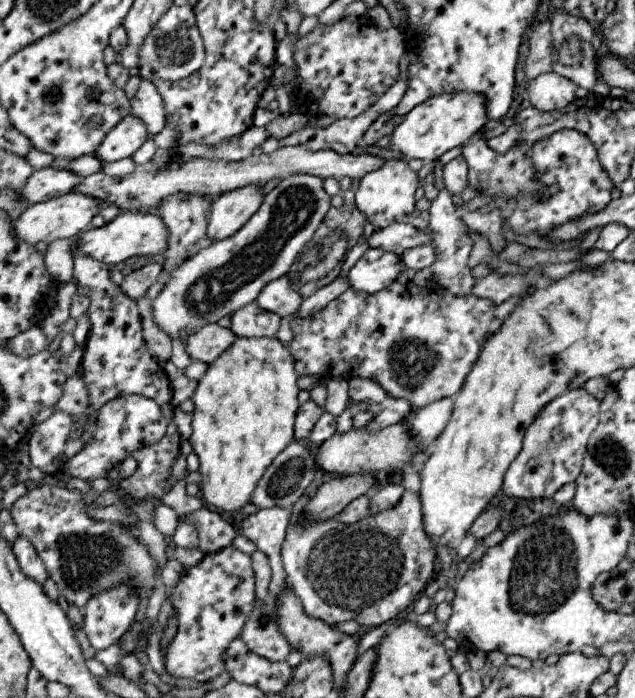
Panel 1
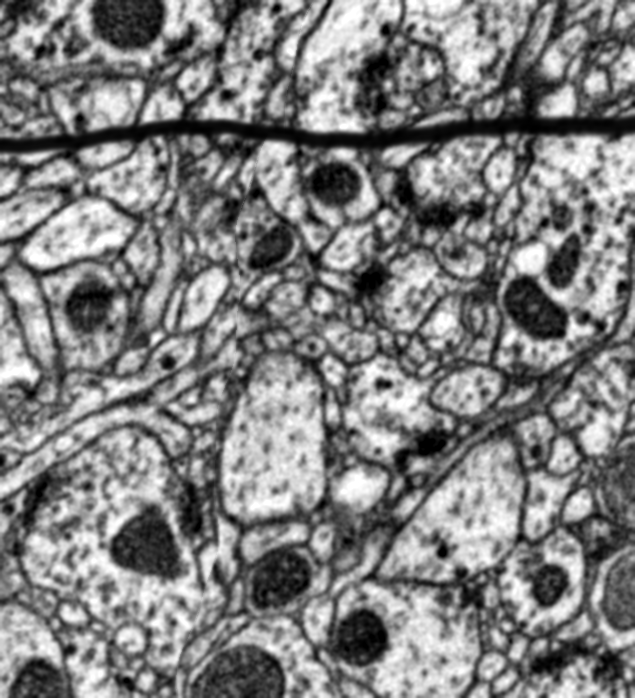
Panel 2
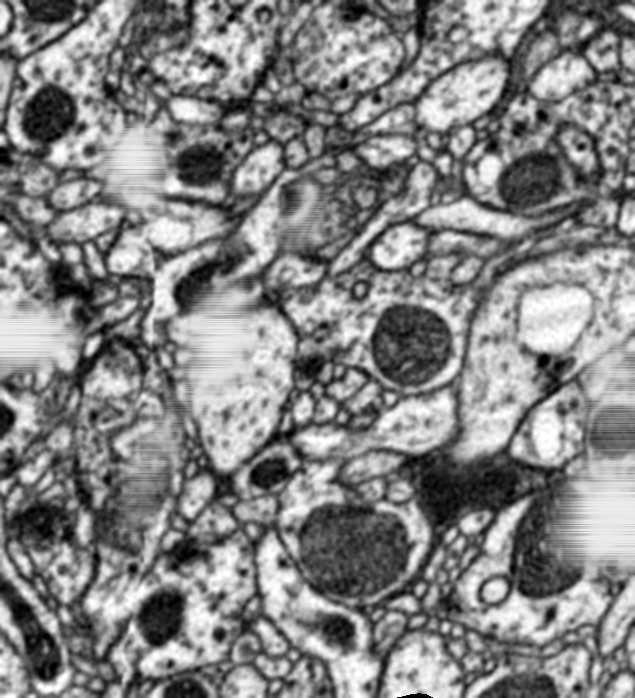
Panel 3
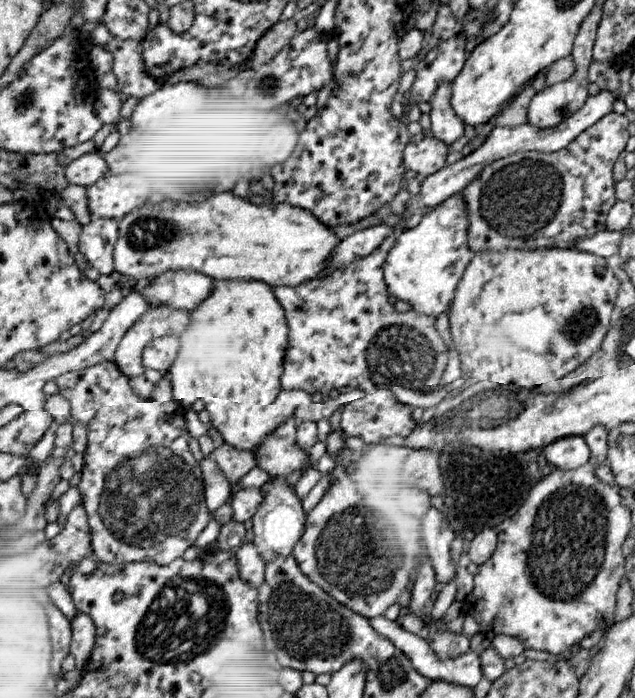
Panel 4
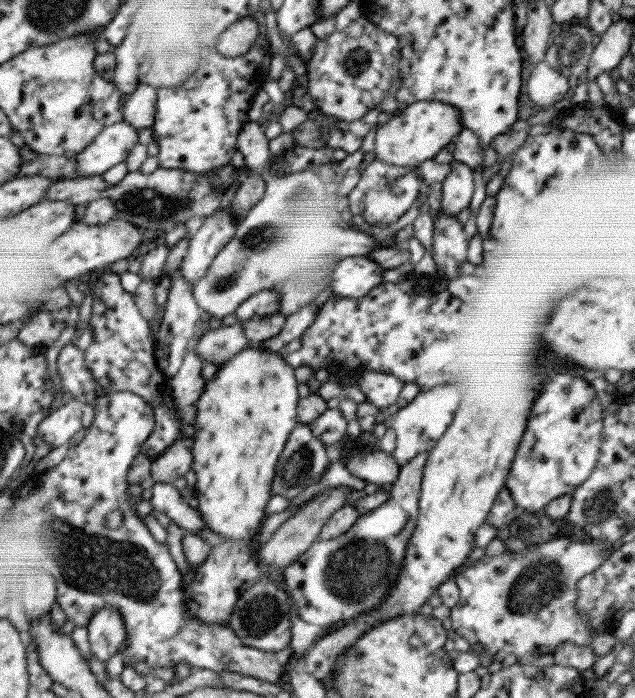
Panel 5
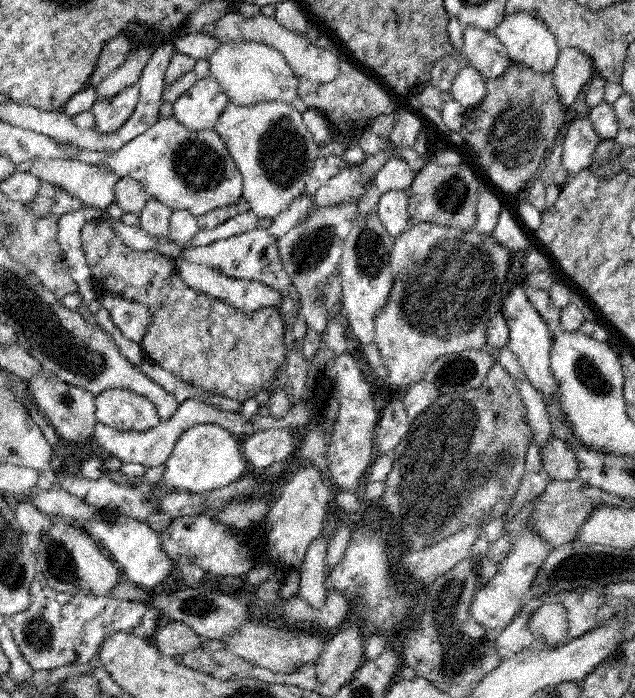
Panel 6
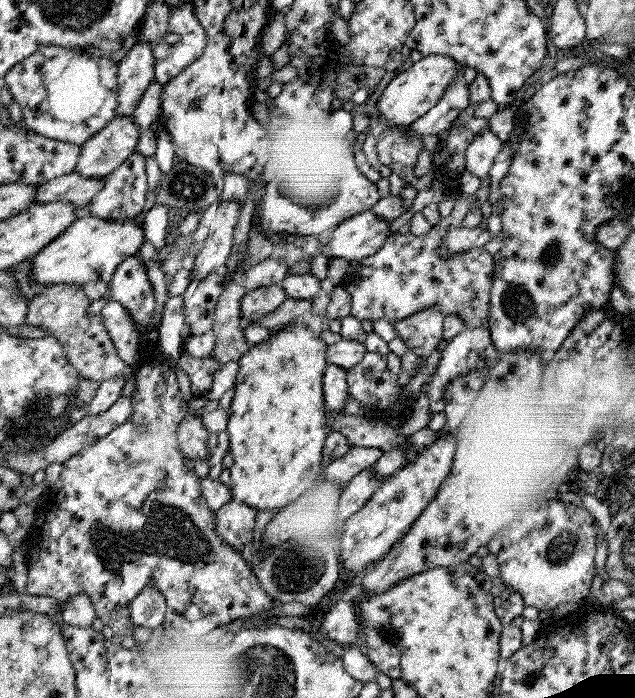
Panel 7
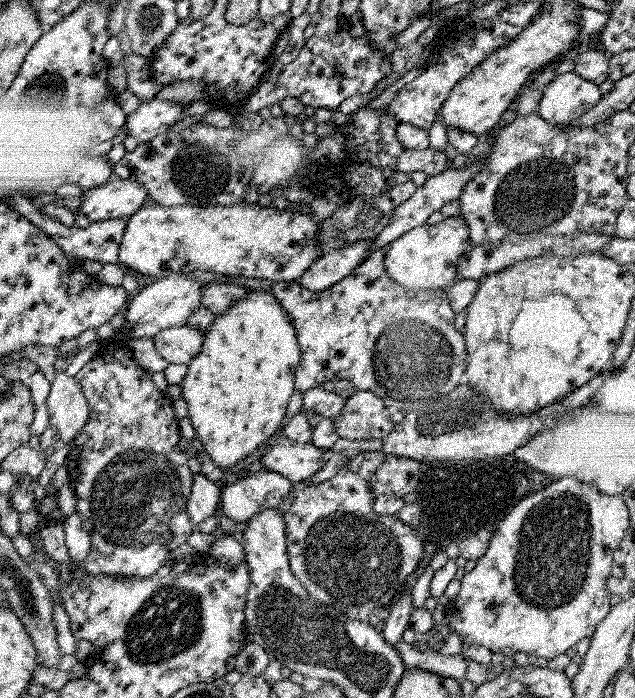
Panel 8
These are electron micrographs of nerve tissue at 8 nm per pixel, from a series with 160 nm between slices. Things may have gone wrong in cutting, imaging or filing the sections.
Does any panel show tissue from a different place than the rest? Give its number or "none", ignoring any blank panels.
6

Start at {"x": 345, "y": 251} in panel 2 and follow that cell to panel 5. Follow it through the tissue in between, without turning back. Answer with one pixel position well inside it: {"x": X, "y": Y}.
{"x": 354, "y": 277}

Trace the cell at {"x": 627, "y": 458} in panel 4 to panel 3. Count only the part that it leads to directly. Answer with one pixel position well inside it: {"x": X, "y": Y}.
{"x": 623, "y": 433}

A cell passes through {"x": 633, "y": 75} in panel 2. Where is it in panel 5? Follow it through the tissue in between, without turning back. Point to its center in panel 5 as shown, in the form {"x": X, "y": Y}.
{"x": 614, "y": 43}

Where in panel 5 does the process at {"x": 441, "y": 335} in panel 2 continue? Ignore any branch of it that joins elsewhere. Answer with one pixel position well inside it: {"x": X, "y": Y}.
{"x": 382, "y": 389}

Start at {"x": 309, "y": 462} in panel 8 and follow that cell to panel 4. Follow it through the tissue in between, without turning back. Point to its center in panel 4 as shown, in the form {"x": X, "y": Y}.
{"x": 280, "y": 454}

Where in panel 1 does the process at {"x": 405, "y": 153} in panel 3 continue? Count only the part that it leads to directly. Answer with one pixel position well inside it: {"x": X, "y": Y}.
{"x": 140, "y": 191}

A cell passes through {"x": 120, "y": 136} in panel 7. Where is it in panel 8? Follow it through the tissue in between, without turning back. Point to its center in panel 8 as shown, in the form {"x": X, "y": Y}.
{"x": 155, "y": 117}

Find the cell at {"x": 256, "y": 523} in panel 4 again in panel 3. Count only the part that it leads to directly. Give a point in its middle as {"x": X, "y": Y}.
{"x": 342, "y": 636}

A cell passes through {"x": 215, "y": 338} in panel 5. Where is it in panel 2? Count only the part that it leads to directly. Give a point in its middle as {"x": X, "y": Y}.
{"x": 290, "y": 297}

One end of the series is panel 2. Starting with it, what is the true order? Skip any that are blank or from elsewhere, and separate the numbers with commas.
2, 7, 5, 1, 3, 8, 4

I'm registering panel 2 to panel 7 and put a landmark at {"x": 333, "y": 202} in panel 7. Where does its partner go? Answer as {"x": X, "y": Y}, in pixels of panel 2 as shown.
{"x": 352, "y": 198}

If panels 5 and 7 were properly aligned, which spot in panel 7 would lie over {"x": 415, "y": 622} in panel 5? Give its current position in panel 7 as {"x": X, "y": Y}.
{"x": 459, "y": 569}

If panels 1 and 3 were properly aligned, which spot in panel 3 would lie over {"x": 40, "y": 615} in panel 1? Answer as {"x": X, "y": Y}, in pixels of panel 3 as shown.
{"x": 40, "y": 631}

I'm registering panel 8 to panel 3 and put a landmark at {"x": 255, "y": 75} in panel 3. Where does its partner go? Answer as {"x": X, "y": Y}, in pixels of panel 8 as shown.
{"x": 255, "y": 91}

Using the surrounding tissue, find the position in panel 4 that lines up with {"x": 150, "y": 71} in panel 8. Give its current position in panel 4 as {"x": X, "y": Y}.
{"x": 137, "y": 72}

